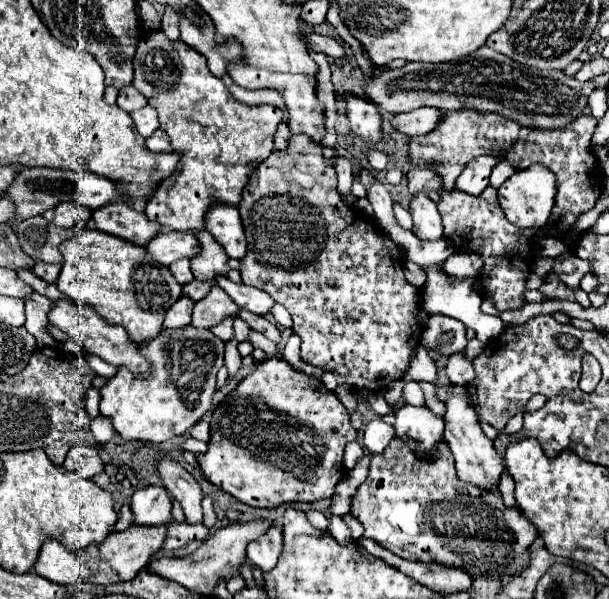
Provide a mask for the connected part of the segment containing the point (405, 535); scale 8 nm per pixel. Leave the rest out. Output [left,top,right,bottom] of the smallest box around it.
[352,437,538,579]

